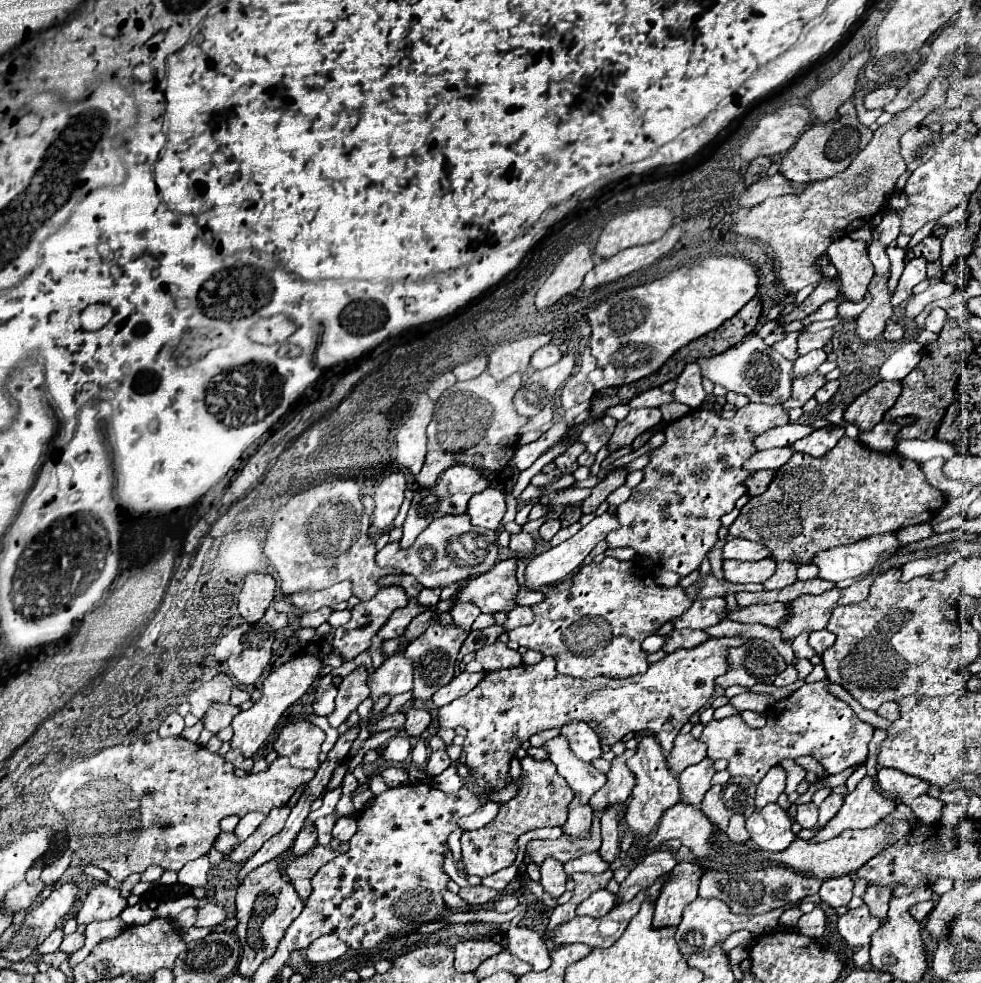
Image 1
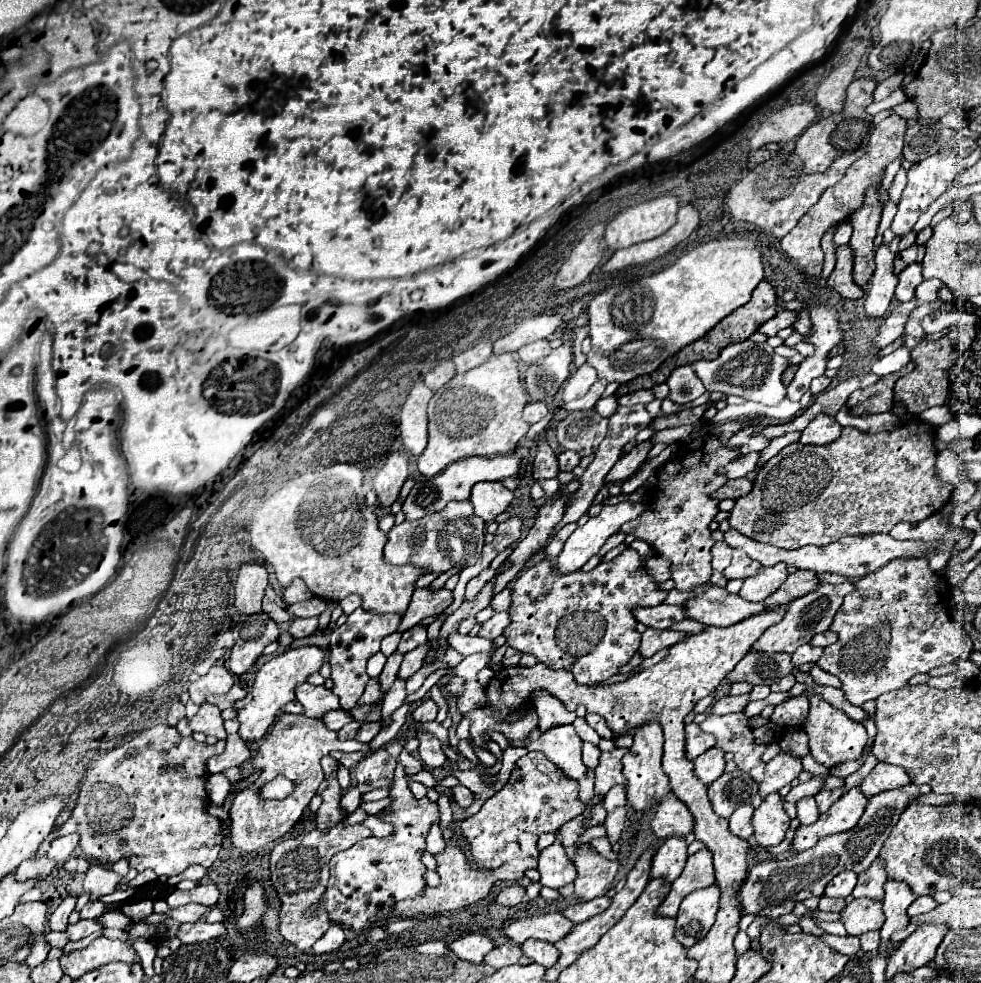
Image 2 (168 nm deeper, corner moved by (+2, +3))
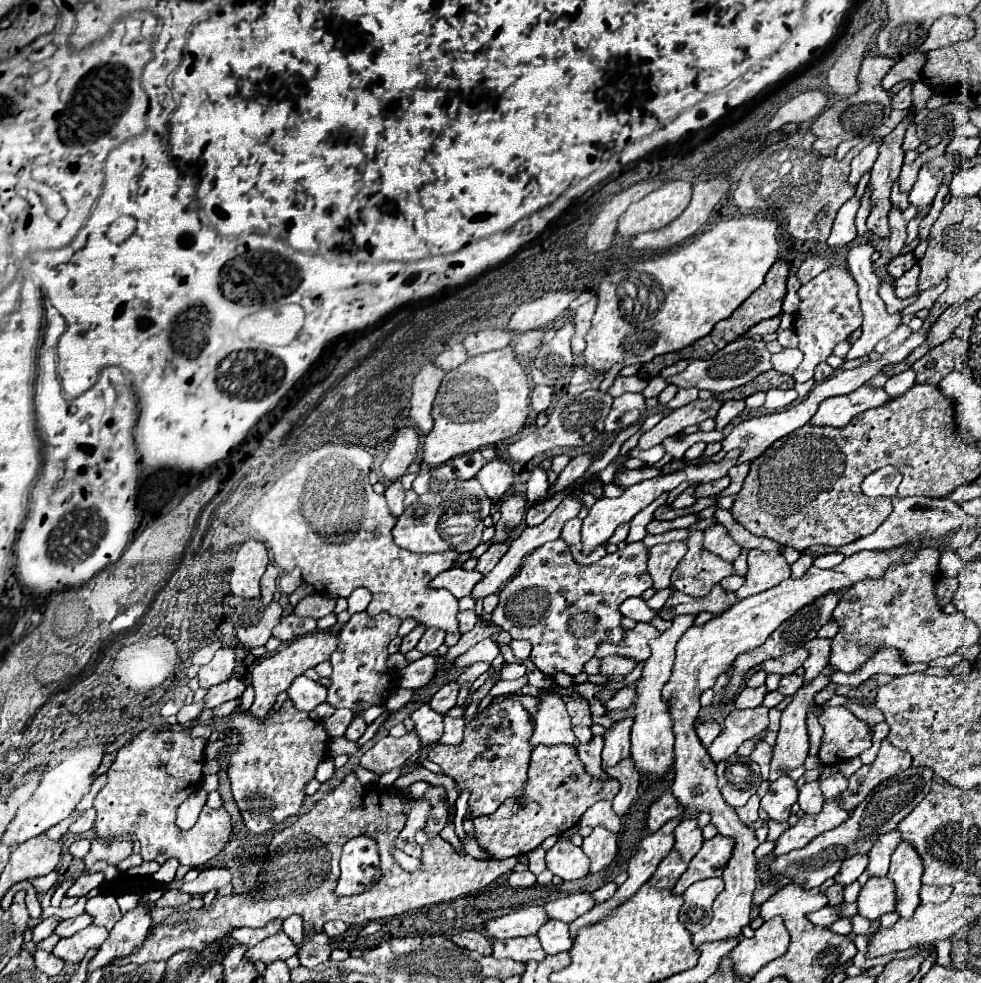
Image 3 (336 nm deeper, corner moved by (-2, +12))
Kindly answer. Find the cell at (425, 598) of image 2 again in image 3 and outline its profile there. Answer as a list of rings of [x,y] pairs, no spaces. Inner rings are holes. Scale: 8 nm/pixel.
[[[453,567],[453,569],[447,569],[443,571],[441,575],[437,575],[433,581],[431,581],[431,587],[439,589],[447,589],[451,591],[457,599],[461,597],[469,597],[475,583],[479,583],[479,579],[483,579],[483,573],[479,571],[467,571],[463,567]]]

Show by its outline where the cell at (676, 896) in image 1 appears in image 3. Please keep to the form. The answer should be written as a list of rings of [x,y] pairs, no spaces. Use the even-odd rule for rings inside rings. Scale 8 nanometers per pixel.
[[[717,835],[709,841],[703,843],[701,851],[689,861],[687,871],[679,877],[677,885],[675,885],[675,893],[683,895],[683,891],[693,885],[695,881],[701,879],[709,879],[709,877],[719,877],[727,865],[727,859],[731,857],[735,841],[731,837],[723,837]]]

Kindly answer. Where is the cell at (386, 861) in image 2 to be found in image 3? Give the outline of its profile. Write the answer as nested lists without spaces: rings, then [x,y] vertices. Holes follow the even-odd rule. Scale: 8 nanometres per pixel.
[[[361,835],[343,845],[341,855],[341,877],[337,885],[337,895],[357,895],[363,887],[379,879],[379,855],[377,841]]]

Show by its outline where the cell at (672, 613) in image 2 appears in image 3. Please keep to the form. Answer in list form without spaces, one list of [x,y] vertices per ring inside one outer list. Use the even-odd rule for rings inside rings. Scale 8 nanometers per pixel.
[[[641,597],[625,599],[625,601],[621,603],[619,611],[621,611],[623,617],[629,617],[629,619],[633,619],[633,621],[651,621],[651,619],[657,615],[655,611],[651,611],[651,609],[647,607],[647,603],[645,603]]]

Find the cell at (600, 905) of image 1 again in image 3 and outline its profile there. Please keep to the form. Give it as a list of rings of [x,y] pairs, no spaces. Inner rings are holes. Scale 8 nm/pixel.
[[[573,893],[569,897],[549,901],[545,905],[545,911],[547,911],[549,919],[559,919],[559,921],[565,921],[565,923],[573,923],[577,917],[587,913],[593,905],[595,905],[595,901],[591,899],[589,893]]]

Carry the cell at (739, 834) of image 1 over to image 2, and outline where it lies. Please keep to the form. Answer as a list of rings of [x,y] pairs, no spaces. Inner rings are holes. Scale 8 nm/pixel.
[[[751,804],[739,806],[739,810],[733,812],[733,816],[729,818],[729,830],[739,838],[745,838],[745,840],[751,838],[751,834],[753,834],[751,816],[753,816],[753,806]]]

